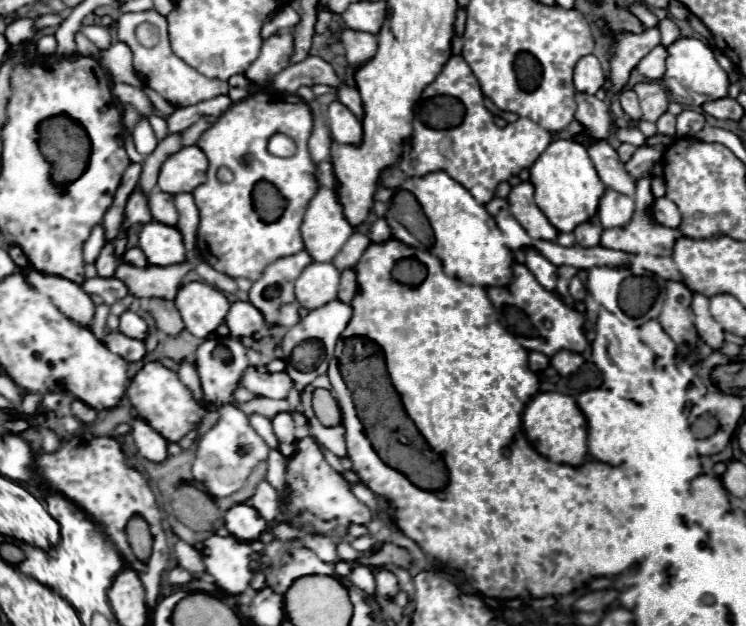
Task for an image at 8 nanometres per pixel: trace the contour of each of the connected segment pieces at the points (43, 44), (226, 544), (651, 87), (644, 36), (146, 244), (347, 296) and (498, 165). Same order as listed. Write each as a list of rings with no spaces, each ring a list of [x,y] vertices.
[[[44,35],[36,43],[36,49],[38,49],[40,55],[54,55],[56,53],[56,47],[58,47],[58,43],[56,43],[56,39],[52,35]]]
[[[210,535],[202,549],[206,571],[226,593],[238,595],[250,587],[254,575],[254,559],[248,543],[230,535]]]
[[[646,81],[646,83],[638,83],[634,87],[634,91],[636,91],[638,99],[640,99],[642,119],[656,123],[658,117],[662,113],[666,113],[666,109],[668,109],[666,89],[658,81]]]
[[[608,27],[602,29],[602,35],[610,39],[610,83],[612,91],[620,93],[628,85],[632,69],[638,61],[650,53],[656,45],[660,45],[660,31],[656,27],[646,29],[636,35],[630,31],[616,33]]]
[[[150,221],[142,227],[140,249],[144,251],[150,265],[176,265],[186,259],[184,239],[176,227]]]
[[[346,269],[346,271],[342,271],[338,299],[344,301],[344,303],[350,303],[354,299],[354,293],[356,293],[356,271],[354,269]]]
[[[452,55],[438,79],[434,79],[424,89],[424,97],[434,95],[456,97],[464,105],[464,117],[462,123],[452,129],[430,129],[419,119],[414,119],[412,137],[408,139],[410,151],[396,163],[396,167],[410,177],[422,177],[426,173],[444,169],[454,181],[466,187],[478,203],[486,205],[494,197],[498,183],[508,181],[510,175],[518,175],[520,169],[530,167],[552,141],[552,133],[530,119],[519,118],[504,128],[496,127],[492,113],[484,105],[484,95],[478,79],[462,55]]]

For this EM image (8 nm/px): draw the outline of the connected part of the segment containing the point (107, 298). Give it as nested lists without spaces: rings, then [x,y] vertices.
[[[94,277],[94,279],[86,279],[82,289],[90,295],[100,295],[104,297],[104,303],[106,305],[112,305],[114,301],[122,299],[128,289],[122,281],[118,281],[116,277]]]

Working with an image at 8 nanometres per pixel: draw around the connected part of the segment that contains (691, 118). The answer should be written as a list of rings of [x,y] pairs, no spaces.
[[[684,109],[678,115],[678,125],[676,125],[676,135],[678,137],[694,137],[702,127],[706,125],[706,119],[700,111],[694,109]]]

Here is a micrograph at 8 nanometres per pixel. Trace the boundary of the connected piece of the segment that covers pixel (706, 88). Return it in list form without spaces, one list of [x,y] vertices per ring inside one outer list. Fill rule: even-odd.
[[[680,37],[666,47],[666,73],[662,85],[668,89],[674,101],[682,105],[704,105],[706,101],[716,101],[728,95],[730,79],[726,71],[718,65],[714,51],[708,43],[694,37]]]

